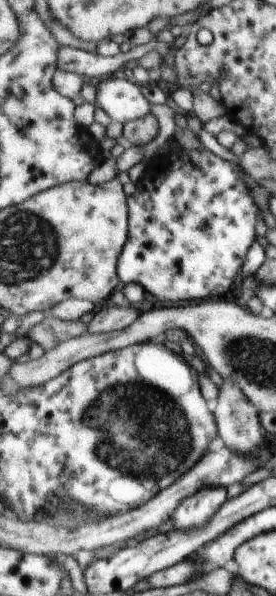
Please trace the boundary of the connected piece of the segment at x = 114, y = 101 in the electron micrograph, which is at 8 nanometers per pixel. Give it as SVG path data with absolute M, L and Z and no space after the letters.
M121 73L96 81L97 100L94 104L105 111L112 121L125 125L144 115L152 114L151 104L142 96L137 84Z

